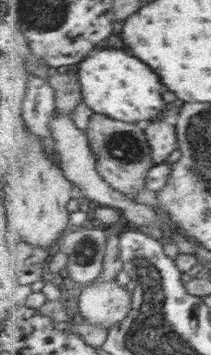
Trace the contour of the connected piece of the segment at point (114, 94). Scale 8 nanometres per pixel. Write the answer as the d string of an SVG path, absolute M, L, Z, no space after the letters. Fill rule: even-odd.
M94 49L79 64L79 76L85 102L96 113L116 120L139 123L145 129L155 120L165 118L167 101L161 93L161 77L145 61L129 55L123 49Z

